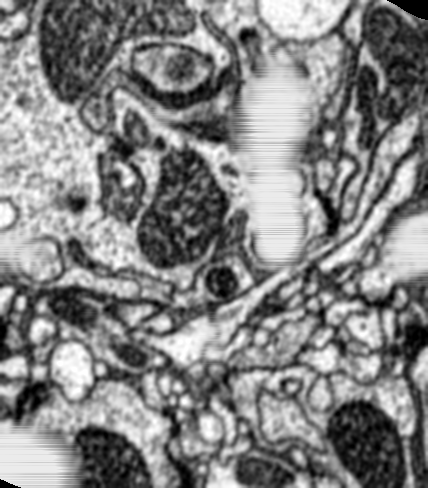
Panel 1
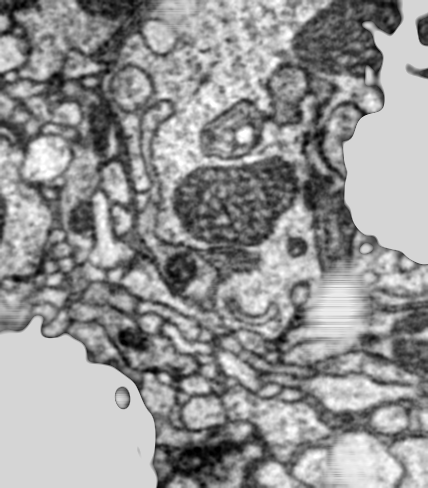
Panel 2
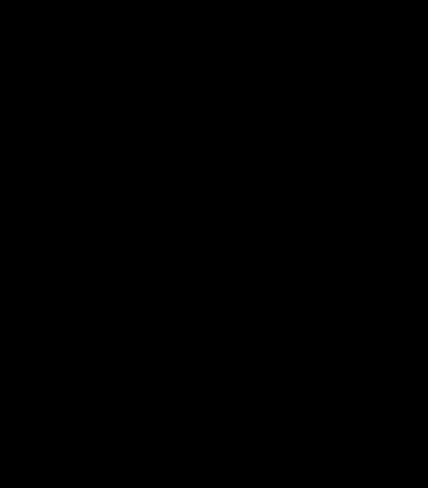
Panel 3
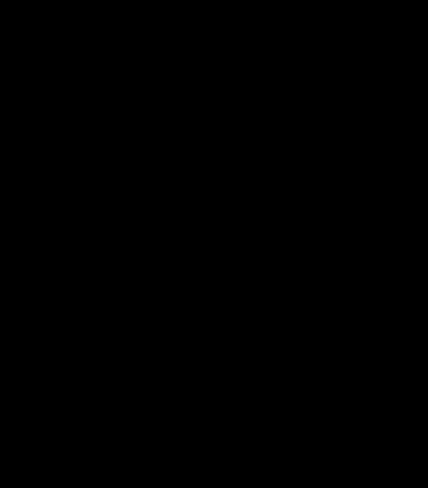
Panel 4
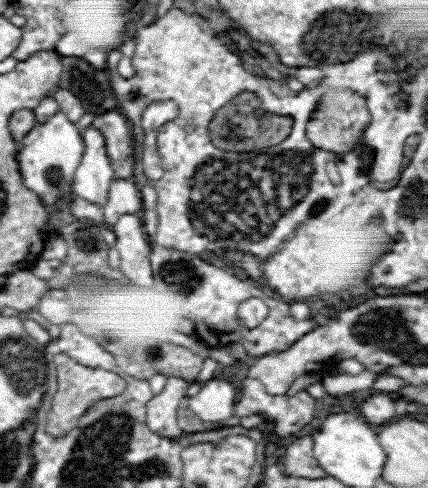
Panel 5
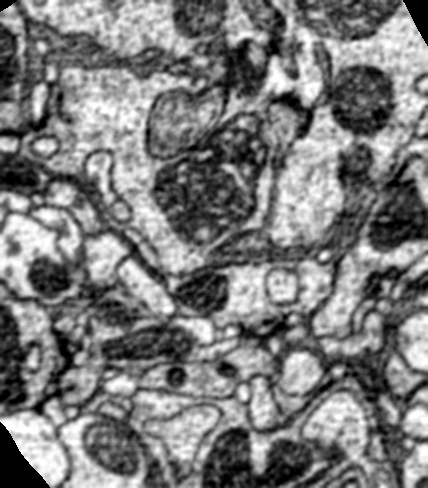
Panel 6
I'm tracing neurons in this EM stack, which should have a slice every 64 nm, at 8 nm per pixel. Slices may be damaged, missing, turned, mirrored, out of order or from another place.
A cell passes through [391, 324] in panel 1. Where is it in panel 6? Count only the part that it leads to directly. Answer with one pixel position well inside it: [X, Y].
[264, 412]

